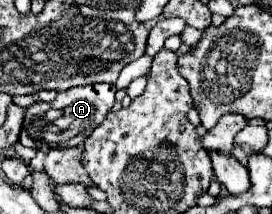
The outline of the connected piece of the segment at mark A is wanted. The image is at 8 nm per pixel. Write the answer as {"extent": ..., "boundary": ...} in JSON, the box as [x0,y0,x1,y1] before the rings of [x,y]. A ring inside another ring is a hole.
{"extent":[19,84,115,148],"boundary":[[[95,84],[95,86],[79,86],[65,92],[59,92],[53,102],[33,102],[25,108],[25,122],[23,132],[19,134],[19,142],[29,148],[67,148],[67,146],[81,146],[87,134],[95,126],[99,126],[105,114],[115,104],[115,84]],[[49,110],[61,110],[61,116],[55,120],[47,120],[45,114]]]}

